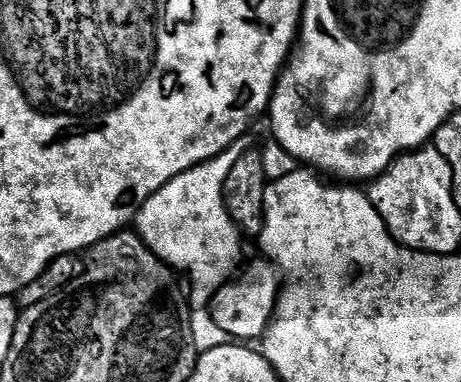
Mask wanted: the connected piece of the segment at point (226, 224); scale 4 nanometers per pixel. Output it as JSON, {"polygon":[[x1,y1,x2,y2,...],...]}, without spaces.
{"polygon":[[237,145,227,147,218,157,214,157,205,163,199,163,197,167,191,167,186,173,174,177,158,193,154,193,142,205,134,220,135,230,140,239,155,255,164,263,167,263,173,271,179,273,185,280,192,282,192,295,190,291,190,306,192,308,192,332,194,333,194,345,197,352,203,353,210,349,218,349,230,342,226,333,218,329,218,325,212,320,212,299,241,270,240,258,244,255,244,247,240,244,242,232,236,226,236,222,230,217,230,213,224,204,224,186,226,177,230,177,230,169,242,157,245,148]]}

